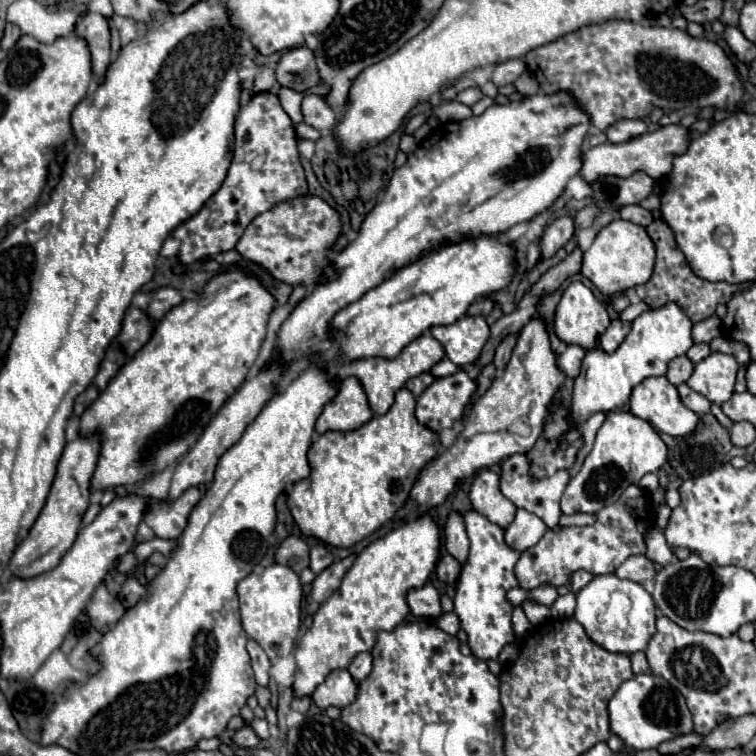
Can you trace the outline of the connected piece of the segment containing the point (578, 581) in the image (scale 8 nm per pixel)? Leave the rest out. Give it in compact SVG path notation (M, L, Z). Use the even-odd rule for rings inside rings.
M577 570L577 572L571 576L571 592L577 594L577 592L579 592L591 578L593 578L593 576L591 576L589 572L585 572L585 570Z

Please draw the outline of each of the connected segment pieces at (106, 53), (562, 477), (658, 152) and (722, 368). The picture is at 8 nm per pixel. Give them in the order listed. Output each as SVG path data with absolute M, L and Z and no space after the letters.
M85 12L75 26L75 32L87 40L91 56L93 56L93 74L97 82L103 82L105 70L111 64L111 50L109 50L109 24L101 14Z
M525 454L509 456L501 464L501 492L511 502L523 502L523 508L537 514L539 518L543 518L547 528L557 528L559 526L559 516L561 516L559 502L561 502L561 496L563 496L563 492L569 484L569 470L557 470L553 476L545 476L541 480L541 478L531 478L529 468L531 468L531 462Z
M679 124L657 128L655 132L641 134L639 138L631 138L631 140L621 142L621 144L605 142L601 146L595 146L595 148L589 148L583 152L581 174L589 184L593 184L599 176L621 176L621 178L625 178L625 176L631 176L633 172L639 172L639 170L647 172L653 180L659 180L671 172L673 158L683 154L687 150L689 142L691 142L689 128L683 128Z
M709 354L705 360L695 364L687 386L703 394L713 404L723 404L733 394L733 384L739 364L727 354Z

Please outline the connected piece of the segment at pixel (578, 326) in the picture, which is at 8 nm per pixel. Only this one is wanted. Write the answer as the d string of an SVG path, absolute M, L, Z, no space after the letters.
M571 282L569 288L563 292L557 310L555 310L555 320L553 320L553 330L557 334L559 340L563 340L565 344L579 344L587 350L595 348L599 334L603 334L609 326L609 314L607 308L601 300L595 298L595 294L581 282Z

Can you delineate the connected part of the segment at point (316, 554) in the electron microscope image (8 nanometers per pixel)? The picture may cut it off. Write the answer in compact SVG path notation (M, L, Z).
M317 544L317 546L311 548L311 564L309 564L309 568L311 568L315 574L323 572L323 570L325 570L327 566L331 566L333 562L335 562L333 554L331 554L323 544Z

